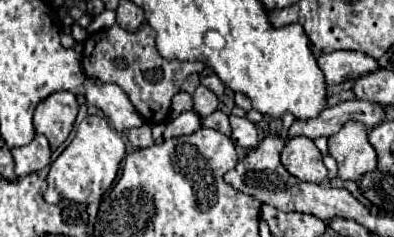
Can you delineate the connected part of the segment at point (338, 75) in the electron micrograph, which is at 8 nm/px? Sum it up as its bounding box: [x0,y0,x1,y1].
[319,50,377,86]

